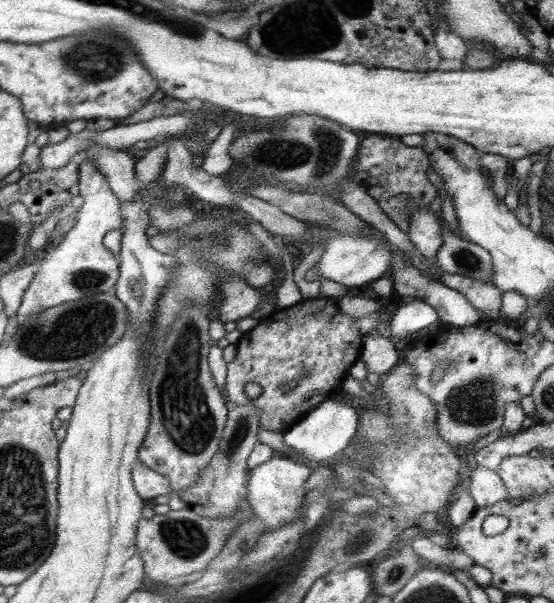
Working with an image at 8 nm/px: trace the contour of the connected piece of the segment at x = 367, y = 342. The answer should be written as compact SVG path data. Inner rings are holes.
M382 335L363 337L360 361L370 372L385 376L402 359L402 353L396 350L396 339L387 339Z

